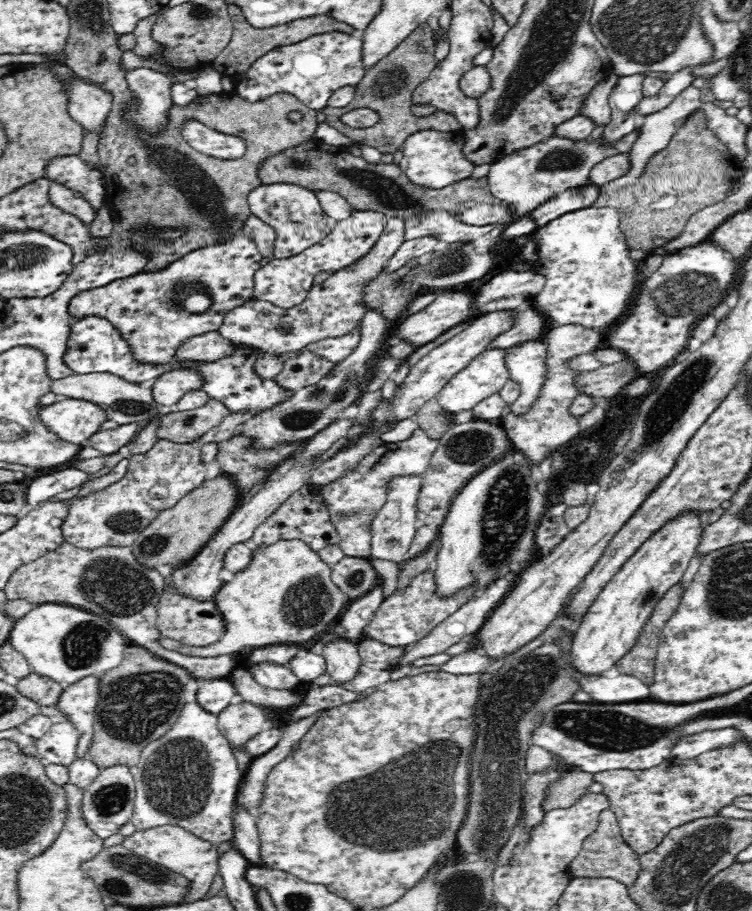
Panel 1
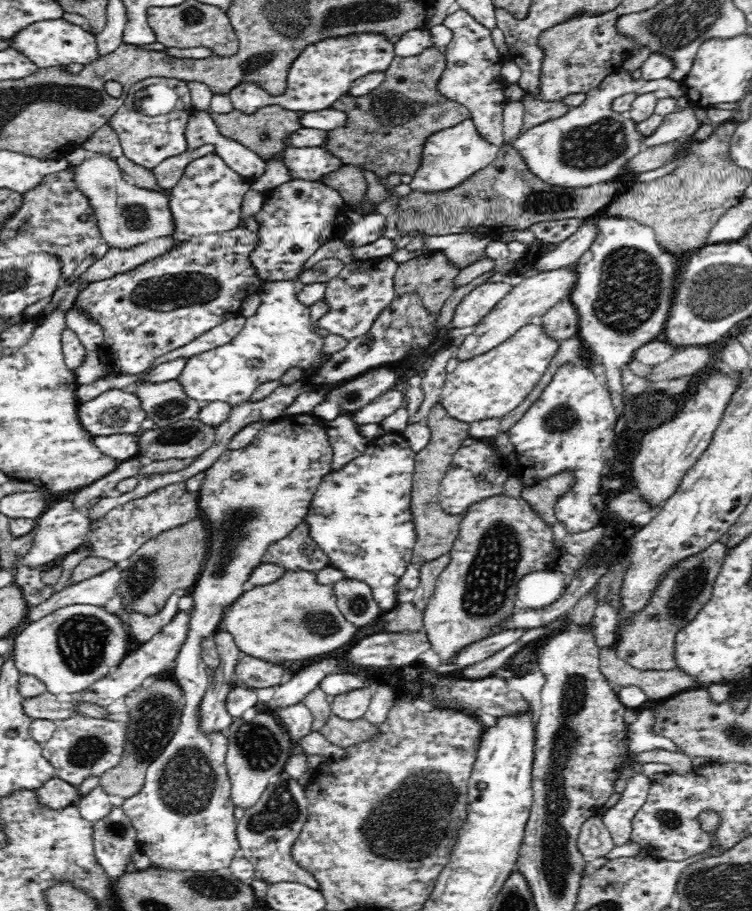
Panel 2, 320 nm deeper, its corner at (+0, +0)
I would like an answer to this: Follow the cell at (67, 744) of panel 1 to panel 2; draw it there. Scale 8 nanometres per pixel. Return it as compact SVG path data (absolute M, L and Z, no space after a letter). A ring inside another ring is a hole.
M78 714L67 720L56 721L56 732L47 742L40 743L42 755L55 769L55 776L69 781L79 788L91 776L102 778L107 770L118 768L126 750L128 726L124 722L113 722Z

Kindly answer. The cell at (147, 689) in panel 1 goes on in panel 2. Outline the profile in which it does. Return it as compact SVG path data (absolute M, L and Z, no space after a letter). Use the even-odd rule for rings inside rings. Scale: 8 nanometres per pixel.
M171 677L157 678L147 689L140 687L134 692L138 694L124 698L126 706L131 710L132 720L127 723L128 740L122 762L118 768L107 770L100 778L100 786L109 796L119 796L125 800L136 796L144 788L148 766L164 752L164 748L178 732L180 713L185 705L182 688Z

